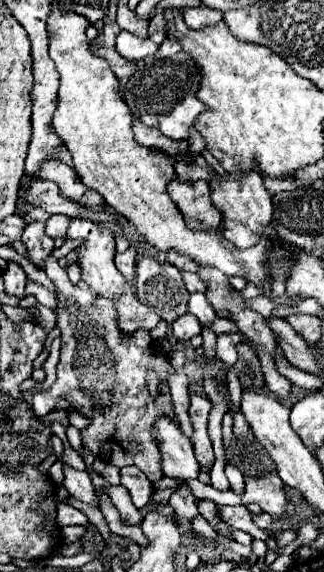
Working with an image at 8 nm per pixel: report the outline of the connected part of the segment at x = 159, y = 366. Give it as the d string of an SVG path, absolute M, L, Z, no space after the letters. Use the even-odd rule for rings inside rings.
M50 255L48 259L44 259L44 271L58 289L56 325L62 329L62 349L56 383L52 385L52 389L38 391L34 395L32 408L35 414L42 417L51 412L60 397L72 401L74 407L78 407L80 413L92 421L90 427L82 429L82 441L86 449L102 455L104 461L120 469L126 465L136 465L152 483L160 481L160 453L152 437L152 425L162 415L176 419L166 385L170 371L166 355L162 355L160 347L144 329L136 331L130 341L124 341L124 333L116 327L114 303L110 299L94 295L88 287L72 285L66 269L58 265L56 257ZM146 371L156 371L164 379L162 395L156 399L146 387ZM104 443L116 443L112 447L112 455L108 453Z

